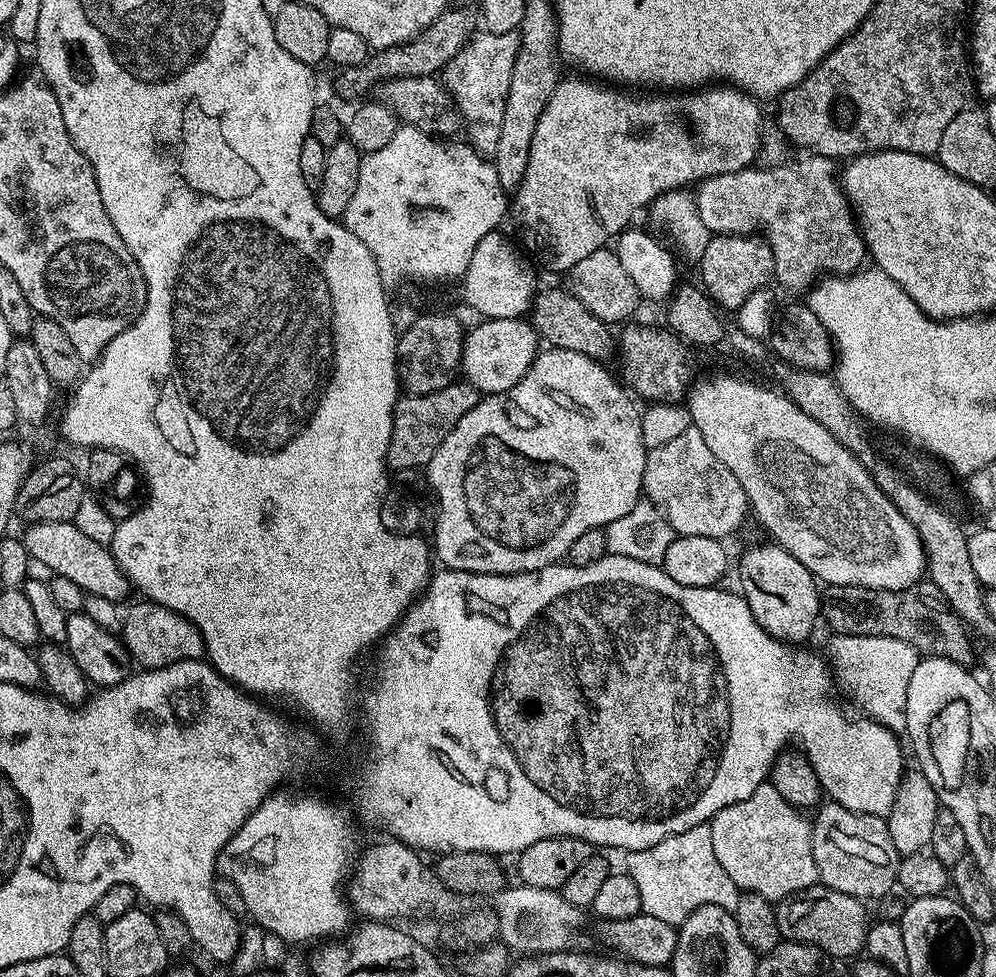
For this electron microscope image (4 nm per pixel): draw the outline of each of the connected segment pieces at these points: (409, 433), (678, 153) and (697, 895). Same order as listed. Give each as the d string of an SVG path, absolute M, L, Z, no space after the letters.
M453 382L442 390L421 396L401 395L392 412L392 441L388 447L387 467L423 469L434 458L434 450L442 446L442 438L454 430L462 414L470 414L482 393L467 382Z
M580 74L572 75L576 76L570 77L569 80L568 77L561 79L560 83L556 85L554 94L550 94L550 102L546 102L546 110L542 110L542 118L538 118L534 139L530 142L530 160L526 162L526 174L510 200L510 220L516 223L516 228L520 231L521 241L519 240L519 243L536 260L540 259L552 272L566 274L571 268L578 266L578 262L582 262L582 258L594 254L594 250L611 245L616 237L633 223L632 215L639 210L640 204L649 203L648 192L657 191L656 168L669 168L672 172L684 172L686 179L696 182L706 176L740 172L744 168L751 168L757 159L762 143L760 108L756 105L759 104L757 97L749 96L747 92L731 86L701 86L695 90L664 90L659 94L652 94L656 96L635 96L632 93L635 91L621 90L619 87L609 86L607 83L597 82L595 79L585 78Z
M709 823L667 836L652 847L627 852L624 859L625 873L632 877L642 897L640 909L652 918L678 926L690 913L704 905L718 906L731 913L737 908L741 892L722 866L716 863Z

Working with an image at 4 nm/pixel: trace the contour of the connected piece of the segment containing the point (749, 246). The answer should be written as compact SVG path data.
M756 234L750 236L712 236L706 250L700 255L698 267L700 267L698 280L704 291L716 301L721 309L736 310L754 291L769 287L774 276L774 256L768 243Z

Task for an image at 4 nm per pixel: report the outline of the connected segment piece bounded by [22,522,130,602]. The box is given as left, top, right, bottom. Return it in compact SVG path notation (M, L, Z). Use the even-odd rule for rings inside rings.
M38 522L23 529L22 539L29 557L44 568L49 568L52 576L70 578L85 594L98 598L110 598L117 602L129 599L130 585L126 574L118 566L111 547L102 542L94 542L87 534L82 534L78 526L71 522Z

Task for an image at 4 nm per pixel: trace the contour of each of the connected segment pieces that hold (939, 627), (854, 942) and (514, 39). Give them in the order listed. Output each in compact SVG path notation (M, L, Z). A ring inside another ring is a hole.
M830 584L823 589L820 598L820 611L823 623L828 623L837 636L893 636L902 642L910 642L921 657L941 656L955 664L971 665L972 644L968 641L969 629L963 620L944 603L939 595L927 596L924 592L916 592L915 587L904 589L902 592L867 588L866 586L842 586Z
M817 882L804 892L797 892L795 896L775 905L780 939L806 942L810 946L818 946L818 950L822 950L825 957L828 958L837 956L838 959L844 960L847 956L859 957L864 952L866 934L870 927L868 912L864 908L867 908L865 901L858 899L857 896L842 894L842 890L834 890Z
M480 30L465 42L458 54L450 58L442 69L442 83L457 109L462 113L463 119L468 119L472 127L470 143L481 154L495 153L498 138L502 135L502 114L506 114L506 94L510 94L510 74L514 74L514 60L520 49L520 36L517 31L506 34L494 34L487 30Z

